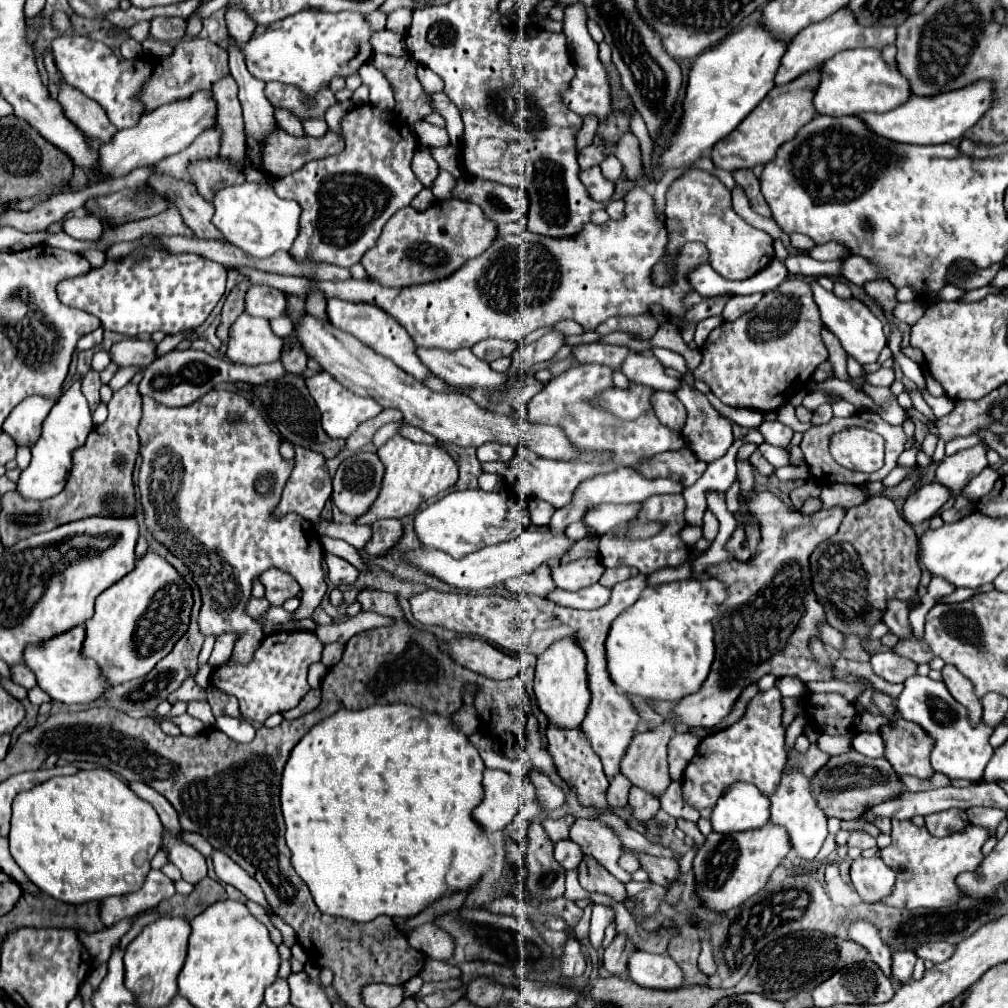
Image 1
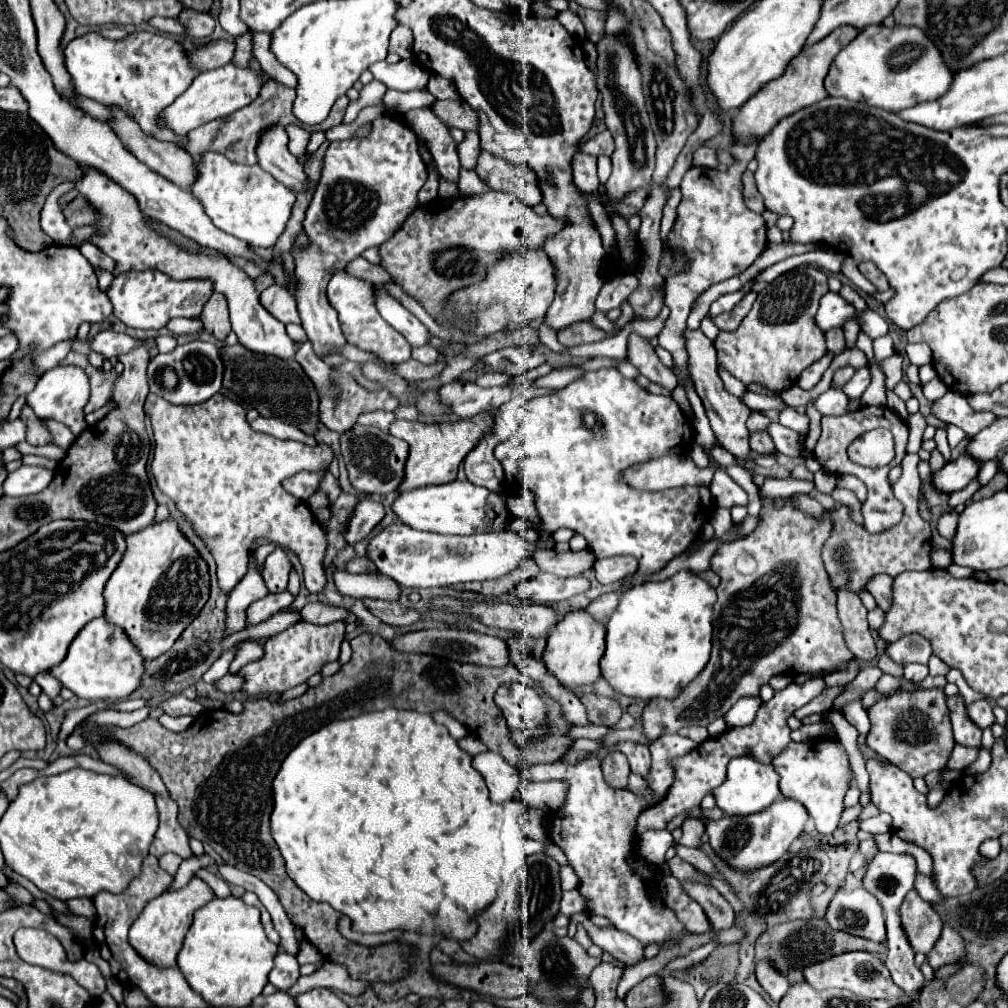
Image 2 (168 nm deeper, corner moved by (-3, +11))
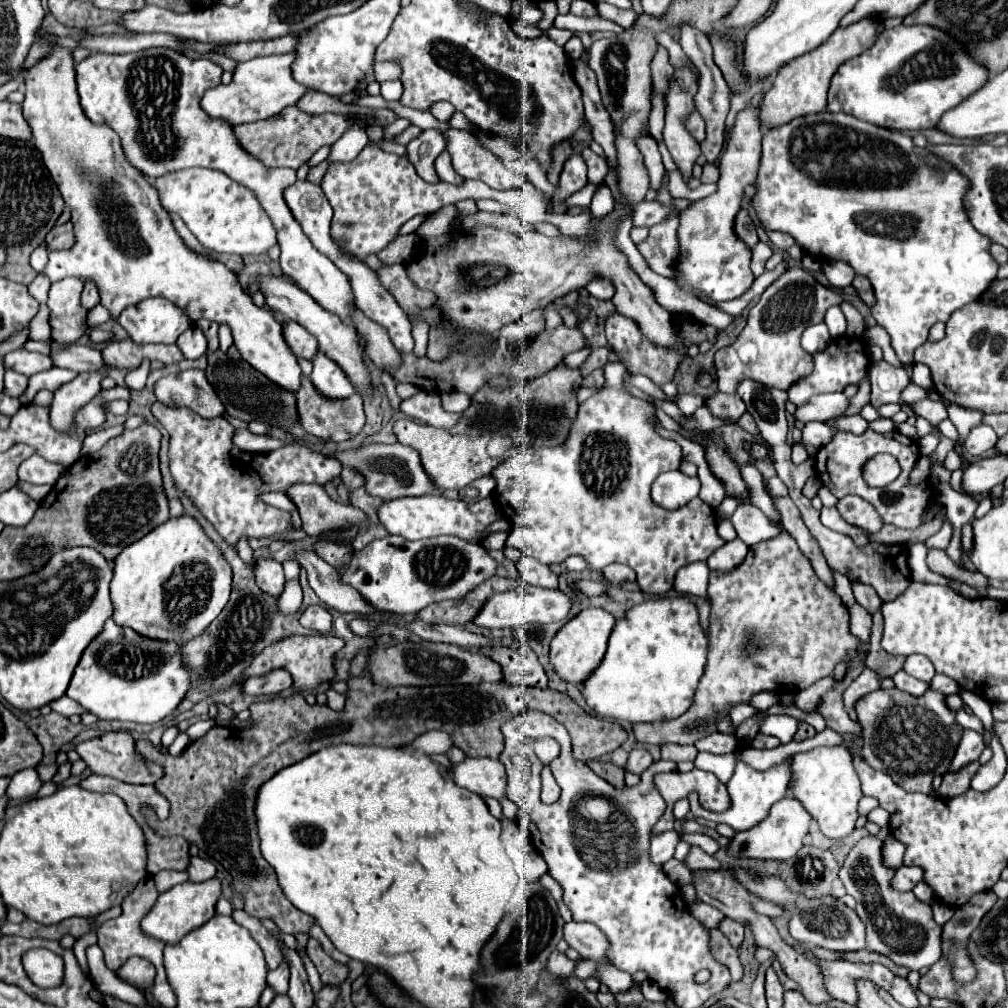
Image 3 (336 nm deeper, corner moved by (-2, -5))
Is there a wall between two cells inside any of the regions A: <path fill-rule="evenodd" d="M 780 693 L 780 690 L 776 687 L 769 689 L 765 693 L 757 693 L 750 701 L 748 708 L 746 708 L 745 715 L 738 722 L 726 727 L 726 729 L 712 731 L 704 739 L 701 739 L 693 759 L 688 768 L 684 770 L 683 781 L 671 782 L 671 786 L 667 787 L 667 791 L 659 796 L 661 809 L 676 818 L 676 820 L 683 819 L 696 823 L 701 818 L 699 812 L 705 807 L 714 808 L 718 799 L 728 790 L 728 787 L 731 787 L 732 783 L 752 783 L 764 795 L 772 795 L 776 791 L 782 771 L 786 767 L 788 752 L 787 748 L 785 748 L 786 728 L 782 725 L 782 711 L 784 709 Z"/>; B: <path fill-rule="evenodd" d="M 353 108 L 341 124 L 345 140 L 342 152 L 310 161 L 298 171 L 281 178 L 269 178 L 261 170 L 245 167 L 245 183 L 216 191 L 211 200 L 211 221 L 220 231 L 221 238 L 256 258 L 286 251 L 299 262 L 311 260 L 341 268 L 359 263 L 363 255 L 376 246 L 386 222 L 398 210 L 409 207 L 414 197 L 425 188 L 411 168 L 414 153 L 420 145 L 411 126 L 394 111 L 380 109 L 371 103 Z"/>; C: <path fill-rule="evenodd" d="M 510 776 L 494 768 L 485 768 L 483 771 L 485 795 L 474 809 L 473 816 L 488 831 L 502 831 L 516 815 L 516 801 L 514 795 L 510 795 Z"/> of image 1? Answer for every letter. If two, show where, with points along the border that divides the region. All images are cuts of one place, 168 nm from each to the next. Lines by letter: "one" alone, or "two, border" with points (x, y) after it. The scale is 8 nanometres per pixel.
A: two, border (681, 782), (681, 796), (683, 800), (699, 811)
B: two, border (246, 181), (265, 181), (278, 196), (293, 199), (299, 205), (298, 233), (289, 251)
C: one

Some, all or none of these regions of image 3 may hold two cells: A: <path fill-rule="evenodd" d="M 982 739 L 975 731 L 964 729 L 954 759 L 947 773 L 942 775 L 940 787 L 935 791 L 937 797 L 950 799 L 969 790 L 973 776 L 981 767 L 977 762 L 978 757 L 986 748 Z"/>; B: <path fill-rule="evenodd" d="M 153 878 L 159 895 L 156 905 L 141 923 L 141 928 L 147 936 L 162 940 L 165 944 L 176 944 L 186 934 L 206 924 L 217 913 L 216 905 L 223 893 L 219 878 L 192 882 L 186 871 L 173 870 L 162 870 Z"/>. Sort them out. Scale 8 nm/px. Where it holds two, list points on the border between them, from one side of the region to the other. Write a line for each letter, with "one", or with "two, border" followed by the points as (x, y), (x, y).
A: two, border (976, 761), (974, 760), (958, 770), (947, 773)
B: two, border (188, 879), (173, 885), (159, 893)

